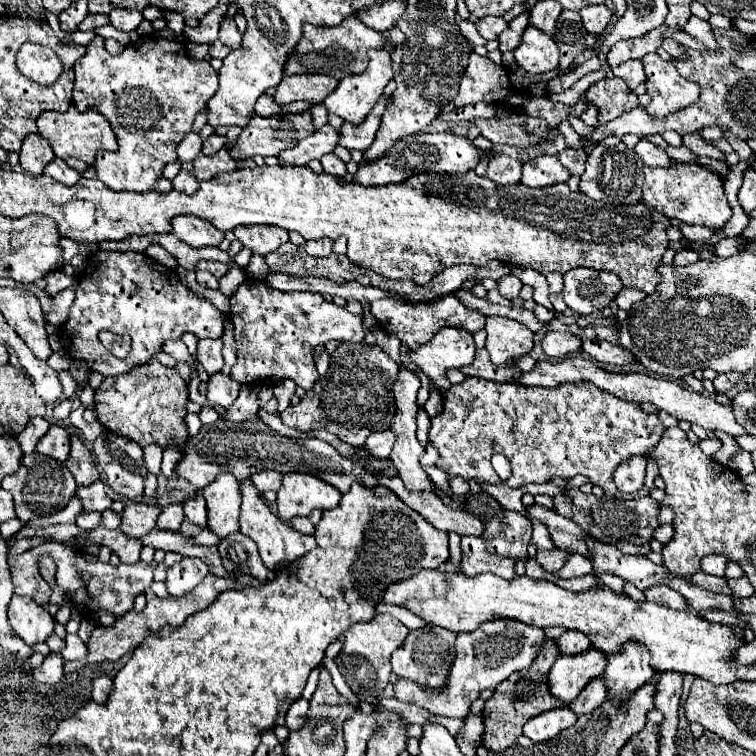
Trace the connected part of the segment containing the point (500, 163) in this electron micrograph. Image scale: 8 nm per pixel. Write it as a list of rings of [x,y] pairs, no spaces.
[[[497,155],[497,157],[489,159],[487,177],[491,181],[495,181],[497,185],[519,183],[519,179],[521,179],[521,161],[519,159],[511,159],[507,155]]]

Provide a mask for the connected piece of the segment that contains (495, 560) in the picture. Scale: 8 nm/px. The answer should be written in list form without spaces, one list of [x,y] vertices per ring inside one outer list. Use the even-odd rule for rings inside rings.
[[[461,537],[461,573],[475,577],[483,571],[495,573],[499,577],[515,577],[515,561],[505,559],[505,557],[497,557],[491,555],[485,549],[483,539],[475,539],[475,537]]]

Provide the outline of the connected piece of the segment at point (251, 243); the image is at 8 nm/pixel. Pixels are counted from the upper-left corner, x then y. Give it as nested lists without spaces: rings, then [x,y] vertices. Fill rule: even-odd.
[[[251,225],[251,227],[237,227],[233,229],[235,239],[243,243],[243,247],[251,249],[257,255],[267,255],[275,251],[279,245],[289,241],[287,231],[281,227],[267,227],[267,225]]]

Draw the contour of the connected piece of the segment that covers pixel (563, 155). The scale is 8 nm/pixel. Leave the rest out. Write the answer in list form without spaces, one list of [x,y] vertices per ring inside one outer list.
[[[565,149],[557,155],[557,159],[563,163],[563,167],[567,167],[571,171],[571,175],[583,175],[587,153],[579,151],[579,149]]]

